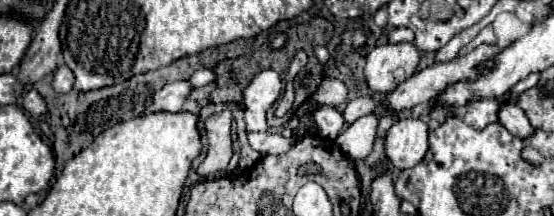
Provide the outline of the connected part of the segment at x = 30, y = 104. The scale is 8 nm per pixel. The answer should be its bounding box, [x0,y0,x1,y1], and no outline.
[22,90,48,116]

